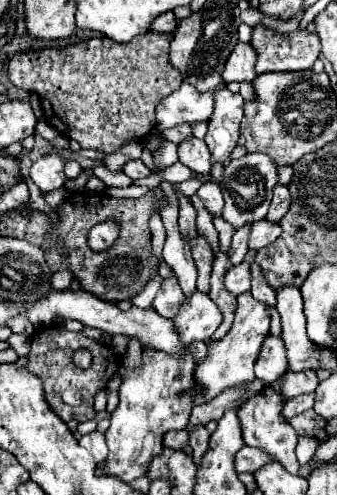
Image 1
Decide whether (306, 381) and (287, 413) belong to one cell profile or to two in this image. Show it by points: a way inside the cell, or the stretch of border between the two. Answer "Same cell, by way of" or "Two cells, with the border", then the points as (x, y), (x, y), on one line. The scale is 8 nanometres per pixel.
Two cells, with the border (285, 400), (291, 399), (292, 397), (306, 396), (307, 394), (315, 394)

